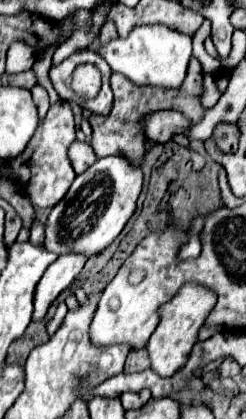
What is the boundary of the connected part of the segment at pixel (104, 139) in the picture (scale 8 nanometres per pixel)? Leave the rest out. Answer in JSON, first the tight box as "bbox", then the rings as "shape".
{"bbox":[90,59,206,163],"shape":[[[190,59],[186,79],[180,89],[164,89],[164,87],[138,87],[124,79],[120,73],[112,73],[110,77],[112,93],[114,93],[114,107],[108,115],[92,115],[90,125],[92,125],[92,149],[98,157],[102,155],[124,155],[132,163],[140,163],[144,157],[144,143],[146,143],[146,133],[144,133],[144,117],[162,109],[172,109],[180,107],[180,111],[192,121],[198,123],[206,109],[200,107],[200,87],[202,87],[202,65],[198,59]]]}

